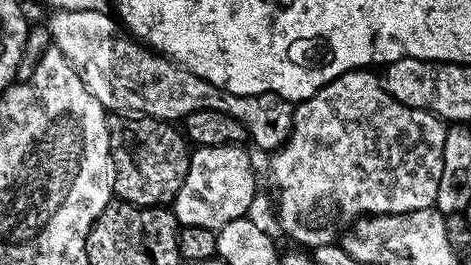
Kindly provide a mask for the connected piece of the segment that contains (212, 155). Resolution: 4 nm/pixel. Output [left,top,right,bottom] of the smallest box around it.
[172,145,254,229]

